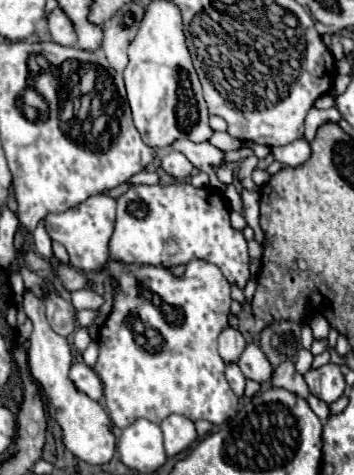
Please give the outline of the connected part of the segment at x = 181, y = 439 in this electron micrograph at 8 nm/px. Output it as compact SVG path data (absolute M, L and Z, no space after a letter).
M180 414L168 416L160 424L160 428L164 432L164 448L166 448L168 456L176 456L182 450L186 450L198 436L194 422L188 418L182 418Z

